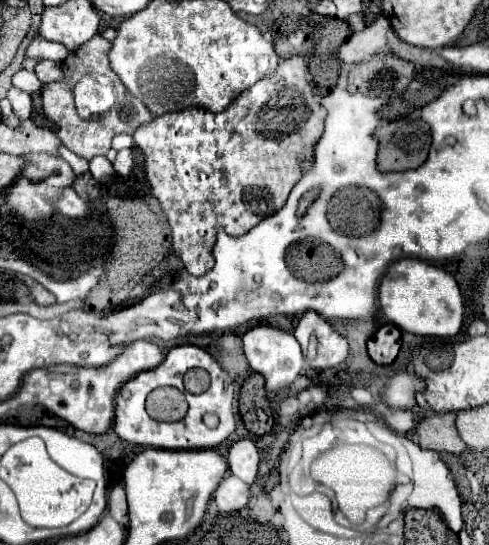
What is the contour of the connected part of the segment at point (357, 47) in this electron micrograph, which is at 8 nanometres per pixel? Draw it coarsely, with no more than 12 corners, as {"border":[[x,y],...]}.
{"border":[[380,16],[338,48],[344,64],[356,64],[386,46],[390,22]]}

